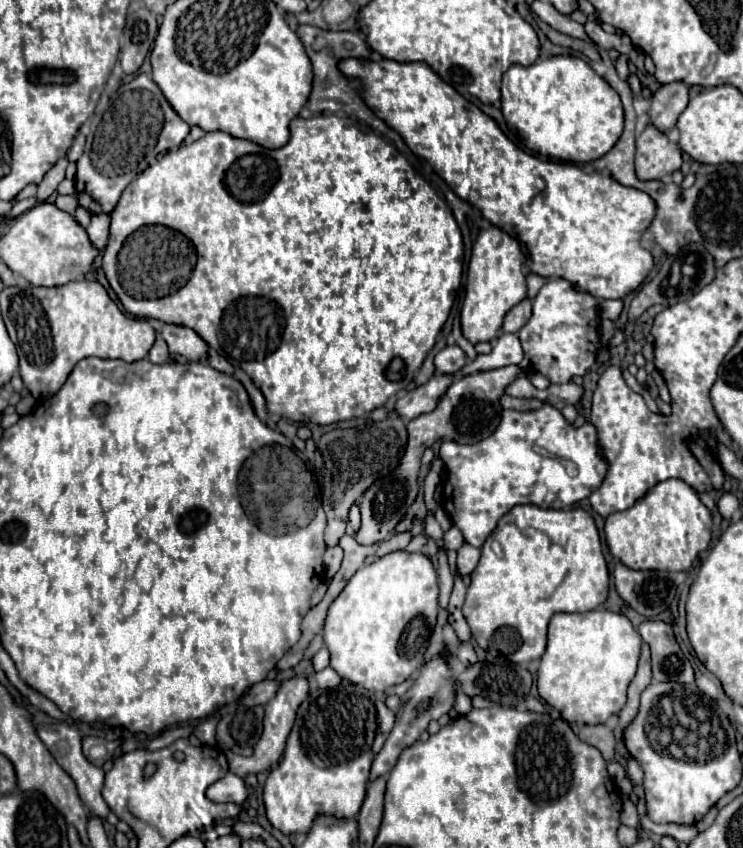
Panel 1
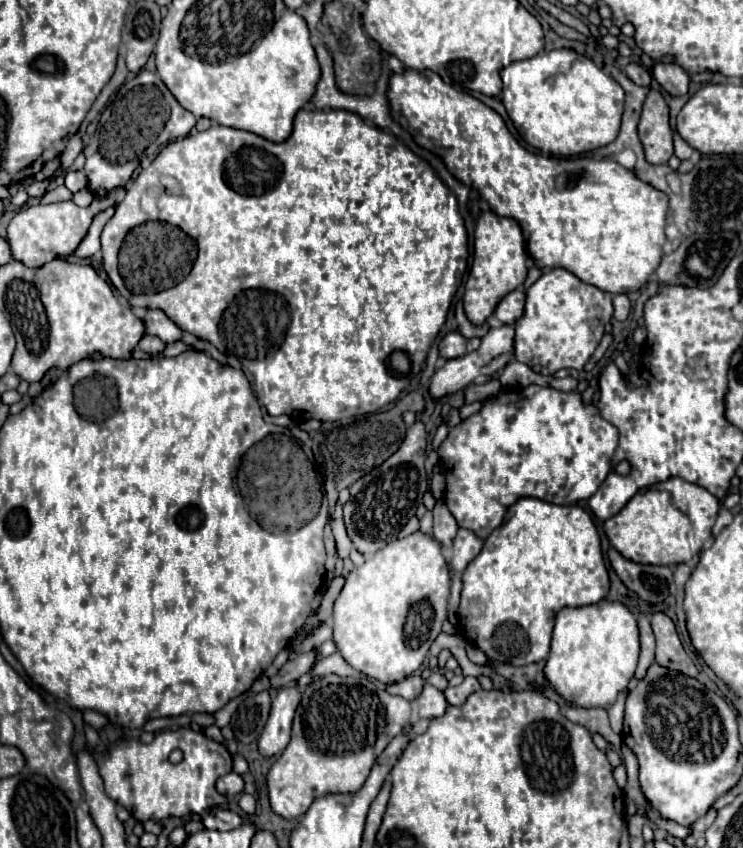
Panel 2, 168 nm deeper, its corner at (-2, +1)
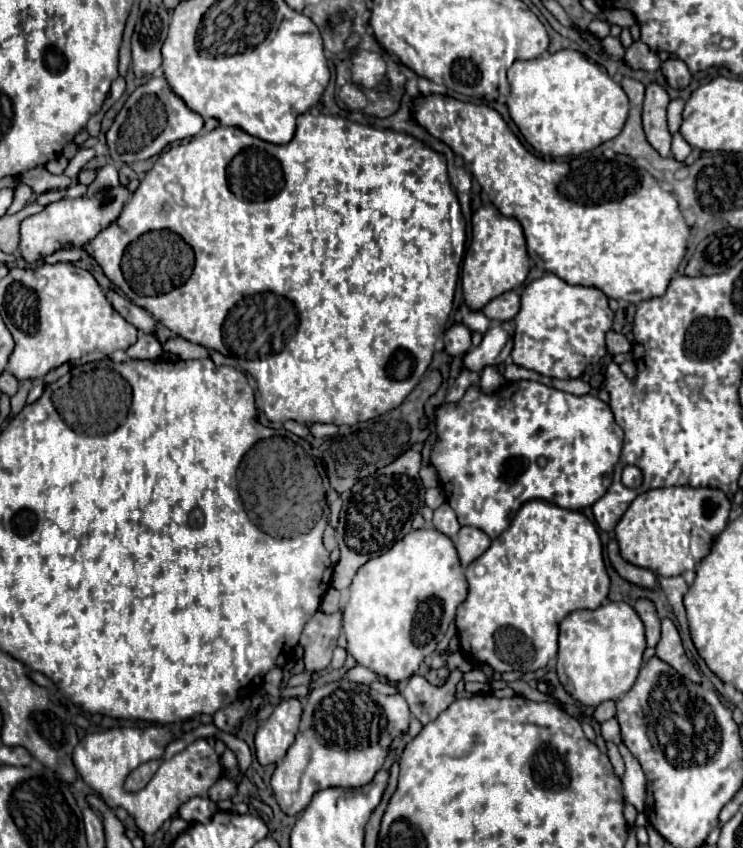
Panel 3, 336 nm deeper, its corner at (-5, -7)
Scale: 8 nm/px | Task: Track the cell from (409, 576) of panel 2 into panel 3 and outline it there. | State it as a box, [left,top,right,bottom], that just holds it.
[342,528,466,682]

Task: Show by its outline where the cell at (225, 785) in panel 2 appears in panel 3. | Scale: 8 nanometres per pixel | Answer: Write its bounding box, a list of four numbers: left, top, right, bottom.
[208,778,238,802]

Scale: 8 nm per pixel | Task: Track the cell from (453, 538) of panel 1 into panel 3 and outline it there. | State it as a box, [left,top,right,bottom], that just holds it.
[434,504,460,538]

